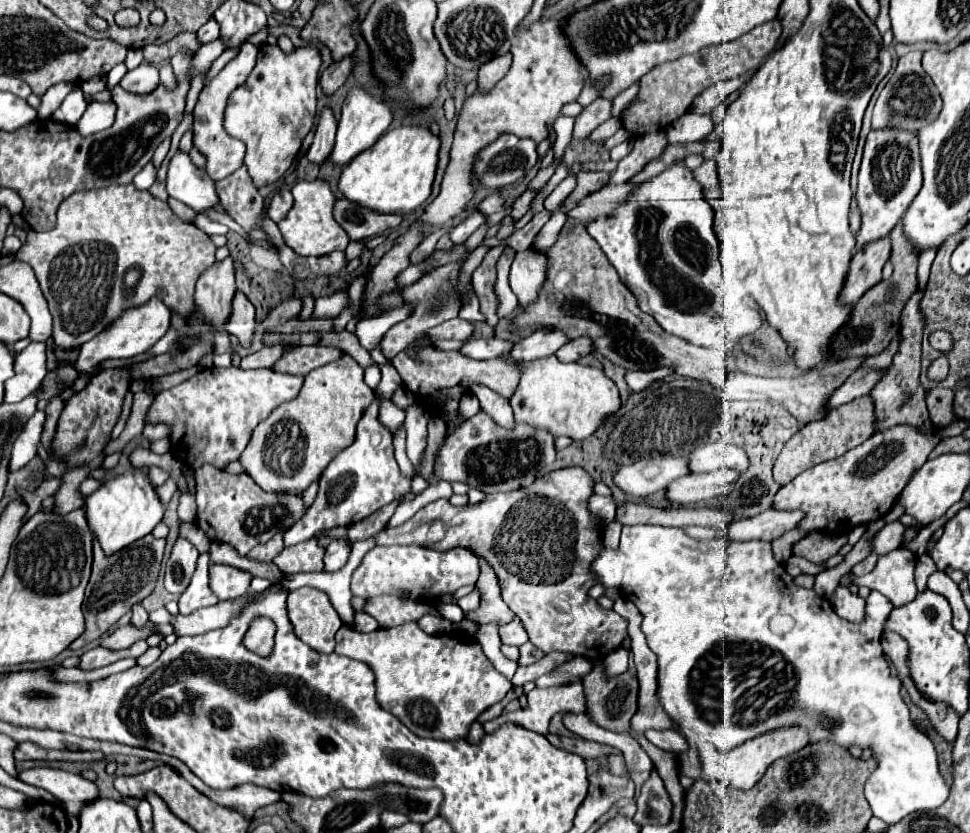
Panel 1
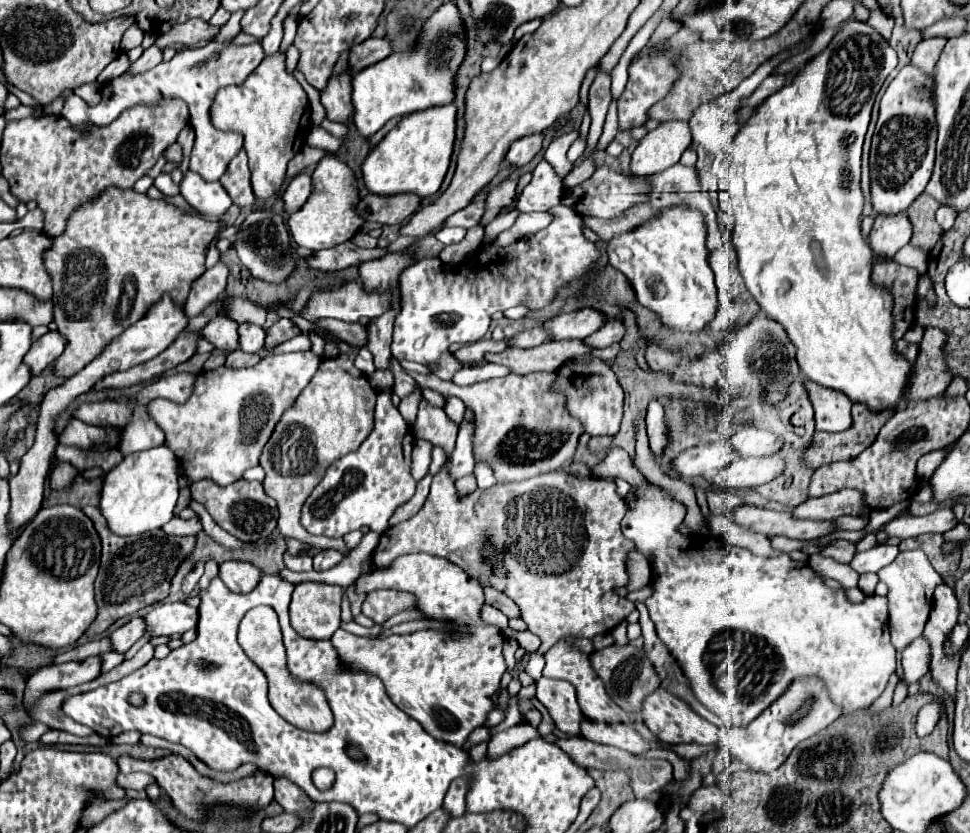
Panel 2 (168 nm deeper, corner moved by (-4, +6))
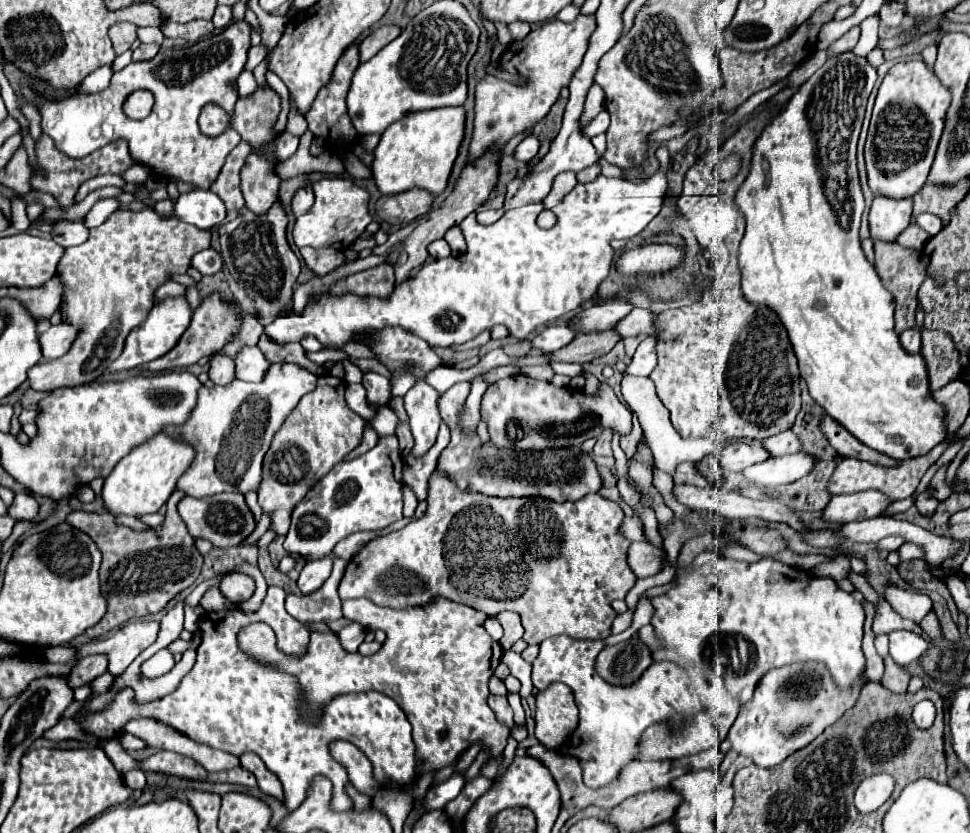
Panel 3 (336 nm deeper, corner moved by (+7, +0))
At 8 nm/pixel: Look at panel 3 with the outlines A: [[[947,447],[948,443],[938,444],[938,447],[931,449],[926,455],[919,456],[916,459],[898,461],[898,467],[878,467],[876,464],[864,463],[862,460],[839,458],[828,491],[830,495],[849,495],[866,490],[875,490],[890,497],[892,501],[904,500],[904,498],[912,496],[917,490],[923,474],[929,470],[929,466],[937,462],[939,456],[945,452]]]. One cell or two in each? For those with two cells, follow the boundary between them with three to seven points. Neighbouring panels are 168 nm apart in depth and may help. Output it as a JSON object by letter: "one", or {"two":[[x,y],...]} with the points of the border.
{"A":"one"}

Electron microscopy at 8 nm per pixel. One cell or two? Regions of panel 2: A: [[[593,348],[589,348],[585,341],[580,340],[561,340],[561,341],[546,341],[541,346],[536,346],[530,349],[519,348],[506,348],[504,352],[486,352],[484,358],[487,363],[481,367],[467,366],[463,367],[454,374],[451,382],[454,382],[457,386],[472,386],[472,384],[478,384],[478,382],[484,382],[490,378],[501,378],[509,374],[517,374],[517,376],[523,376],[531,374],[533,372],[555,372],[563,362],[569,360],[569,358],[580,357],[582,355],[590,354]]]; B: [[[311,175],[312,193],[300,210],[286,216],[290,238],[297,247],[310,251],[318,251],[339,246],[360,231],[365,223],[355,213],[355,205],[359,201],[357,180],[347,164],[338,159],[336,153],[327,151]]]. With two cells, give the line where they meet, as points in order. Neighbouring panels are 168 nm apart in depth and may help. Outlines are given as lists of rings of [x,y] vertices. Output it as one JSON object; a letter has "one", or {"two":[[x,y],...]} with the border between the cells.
{"A":{"two":[[487,363],[490,361],[497,364],[500,363],[512,373]]},"B":"one"}

